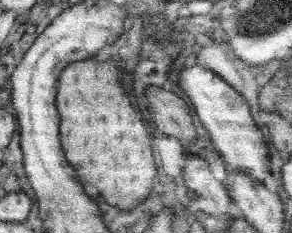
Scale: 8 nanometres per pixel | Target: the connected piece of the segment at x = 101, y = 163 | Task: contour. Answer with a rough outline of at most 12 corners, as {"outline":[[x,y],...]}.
{"outline":[[89,58],[54,97],[67,163],[106,205],[151,192],[149,133],[120,86]]}

